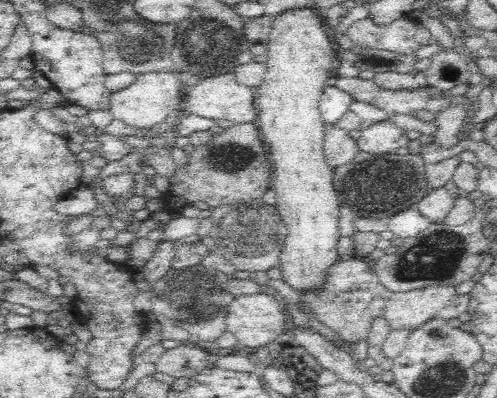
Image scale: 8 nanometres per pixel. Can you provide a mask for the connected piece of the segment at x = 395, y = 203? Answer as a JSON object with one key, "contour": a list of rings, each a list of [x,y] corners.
{"contour":[[[359,152],[349,164],[333,170],[333,185],[342,209],[351,211],[356,217],[373,221],[383,220],[413,208],[429,192],[425,181],[425,164],[420,156],[412,154],[372,154]]]}

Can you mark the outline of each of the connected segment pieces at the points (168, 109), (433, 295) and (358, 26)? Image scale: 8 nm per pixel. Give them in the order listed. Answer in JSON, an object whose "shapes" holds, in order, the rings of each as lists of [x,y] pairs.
{"shapes":[[[[146,73],[139,76],[137,82],[128,86],[125,90],[113,92],[109,112],[114,119],[123,122],[127,126],[138,129],[152,129],[164,123],[165,120],[177,111],[179,102],[181,74],[176,73]]],[[[440,284],[410,292],[392,292],[389,302],[386,302],[383,320],[391,329],[420,328],[438,318],[442,308],[446,308],[456,295],[456,285]]],[[[372,19],[354,21],[346,31],[354,46],[368,46],[415,55],[422,45],[416,41],[417,22],[409,19],[400,19],[390,26],[380,28]]]]}

